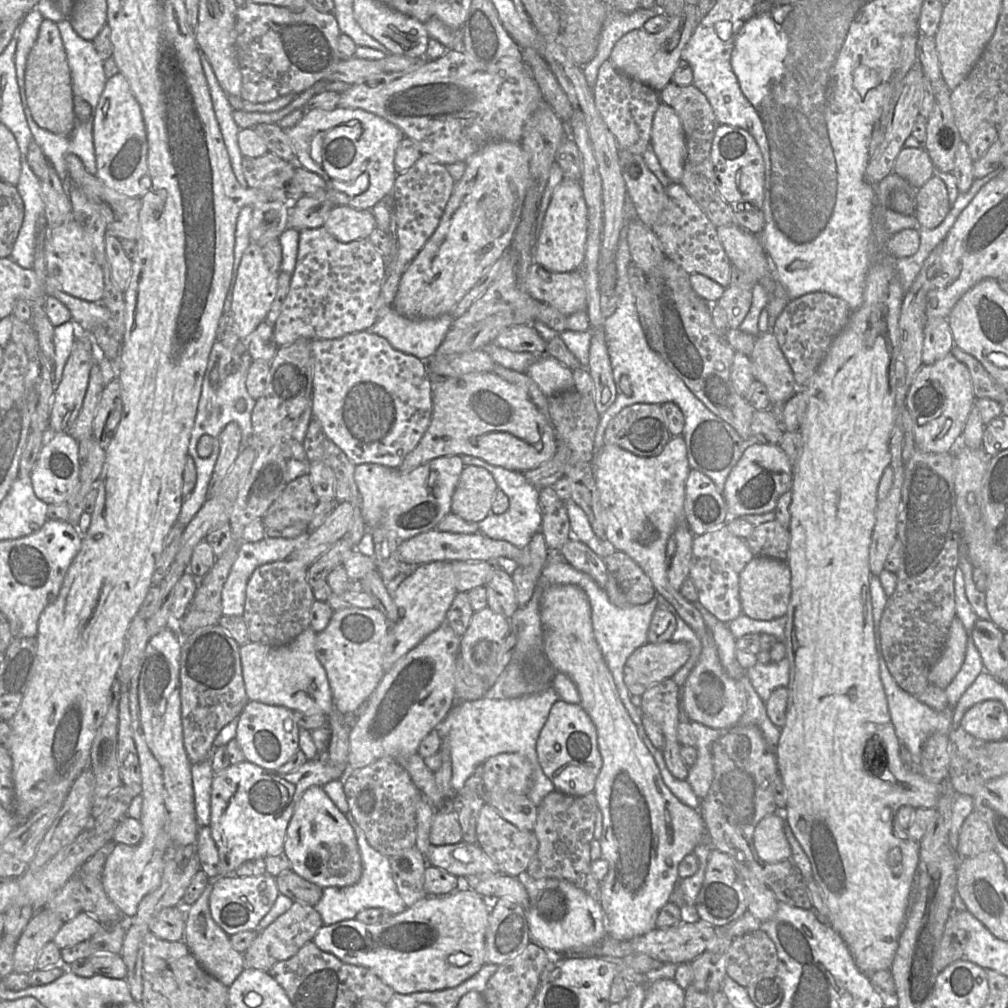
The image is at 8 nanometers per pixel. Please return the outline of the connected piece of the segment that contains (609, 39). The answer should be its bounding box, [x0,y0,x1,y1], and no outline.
[582,4,663,88]

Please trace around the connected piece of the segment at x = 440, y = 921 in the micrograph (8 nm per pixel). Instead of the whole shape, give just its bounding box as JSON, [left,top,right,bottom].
[312,890,490,993]

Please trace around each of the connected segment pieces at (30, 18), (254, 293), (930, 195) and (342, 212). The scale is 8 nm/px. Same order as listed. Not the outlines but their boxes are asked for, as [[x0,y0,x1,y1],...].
[[14,10,43,106],[231,242,278,341],[915,176,951,229],[324,205,377,243]]

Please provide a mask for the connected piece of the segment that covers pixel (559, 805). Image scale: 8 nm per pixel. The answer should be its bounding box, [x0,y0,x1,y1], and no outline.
[526,789,601,902]

